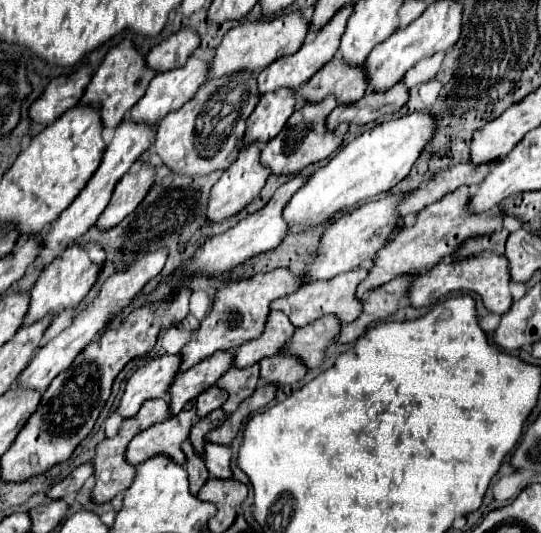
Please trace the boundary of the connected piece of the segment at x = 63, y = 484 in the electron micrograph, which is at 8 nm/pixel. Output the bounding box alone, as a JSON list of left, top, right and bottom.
[47,463,93,499]

